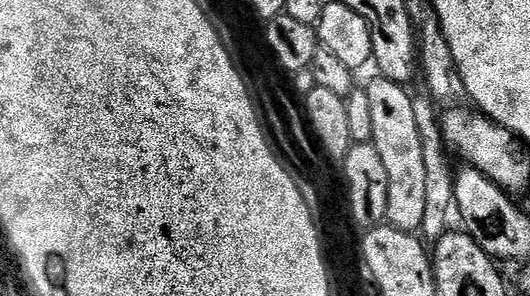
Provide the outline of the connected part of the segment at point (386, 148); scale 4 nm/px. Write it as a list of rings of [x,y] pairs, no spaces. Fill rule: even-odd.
[[[377,76],[376,81],[367,82],[370,95],[370,116],[374,122],[371,144],[376,146],[378,156],[386,167],[388,180],[388,198],[386,199],[386,221],[398,231],[416,233],[422,227],[422,218],[426,215],[426,159],[422,159],[422,147],[418,139],[418,123],[414,123],[412,97],[403,84],[389,81],[387,77]]]

